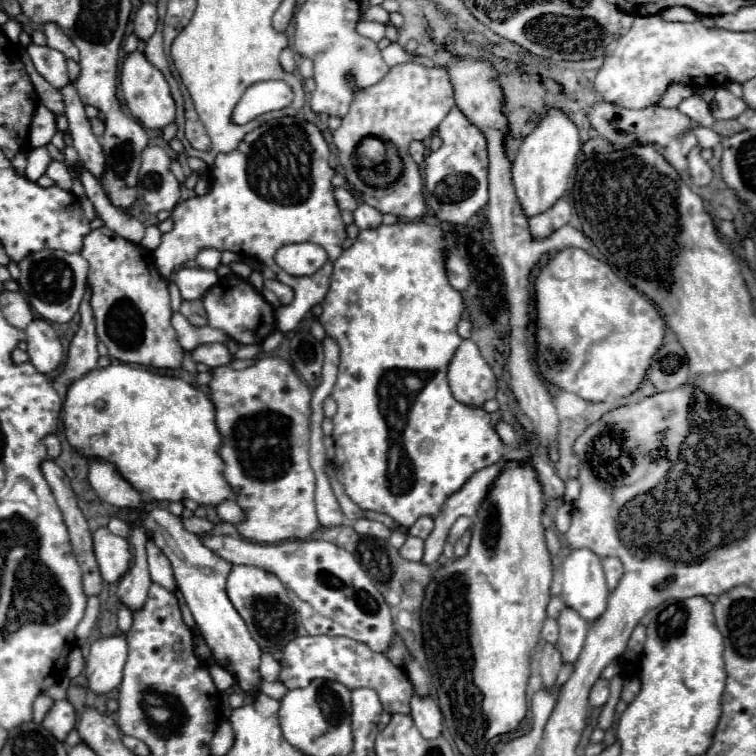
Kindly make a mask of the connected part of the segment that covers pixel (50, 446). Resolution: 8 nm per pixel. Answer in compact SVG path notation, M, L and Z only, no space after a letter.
M47 435L45 439L43 439L43 445L47 447L47 453L49 453L49 457L51 459L55 459L55 457L59 457L59 453L61 453L61 443L59 443L59 439L57 439L57 435Z

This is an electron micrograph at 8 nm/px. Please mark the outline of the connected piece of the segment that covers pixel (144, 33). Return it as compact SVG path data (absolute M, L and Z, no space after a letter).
M145 1L135 13L135 35L139 39L149 39L157 27L157 7Z

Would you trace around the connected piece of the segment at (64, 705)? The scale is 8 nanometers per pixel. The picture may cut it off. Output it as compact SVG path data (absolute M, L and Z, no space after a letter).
M67 699L55 701L49 709L49 713L43 719L43 727L47 727L47 731L51 731L59 741L65 741L67 733L75 727L75 709Z

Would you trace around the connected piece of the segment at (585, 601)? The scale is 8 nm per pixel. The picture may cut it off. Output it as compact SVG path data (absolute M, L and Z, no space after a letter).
M573 549L563 565L563 601L565 605L579 611L589 623L595 621L607 607L609 589L601 559L587 549Z

